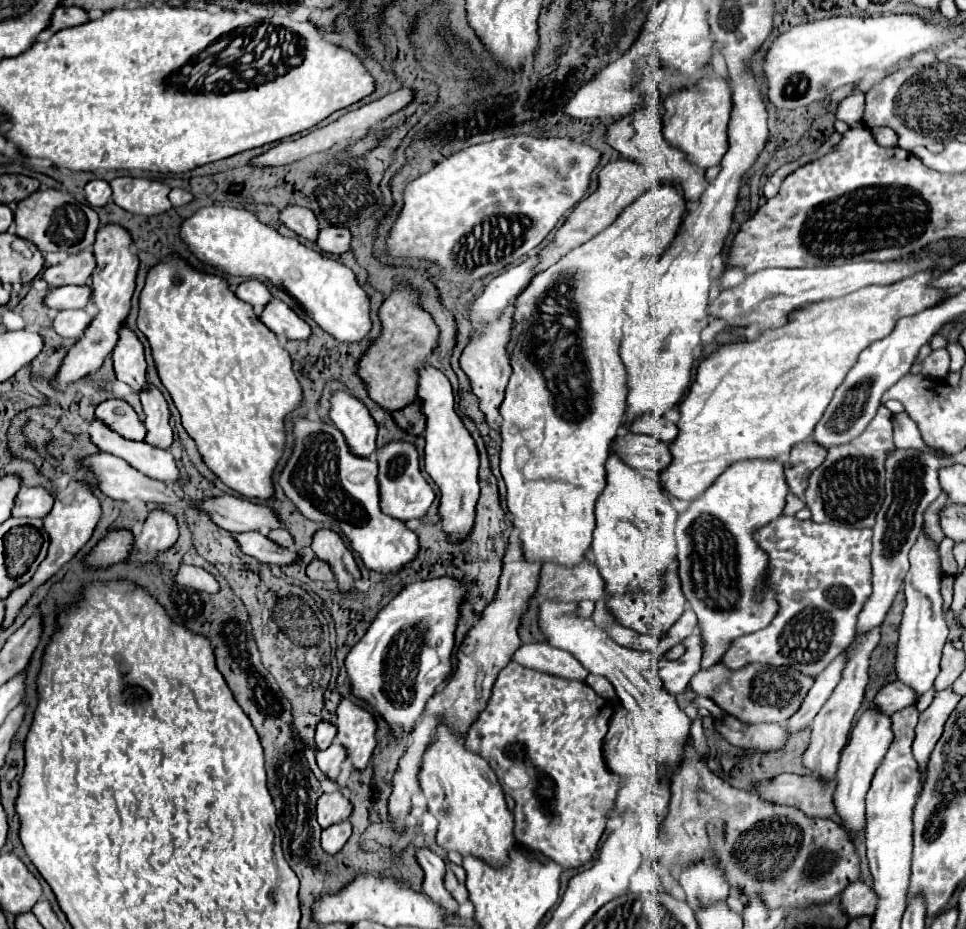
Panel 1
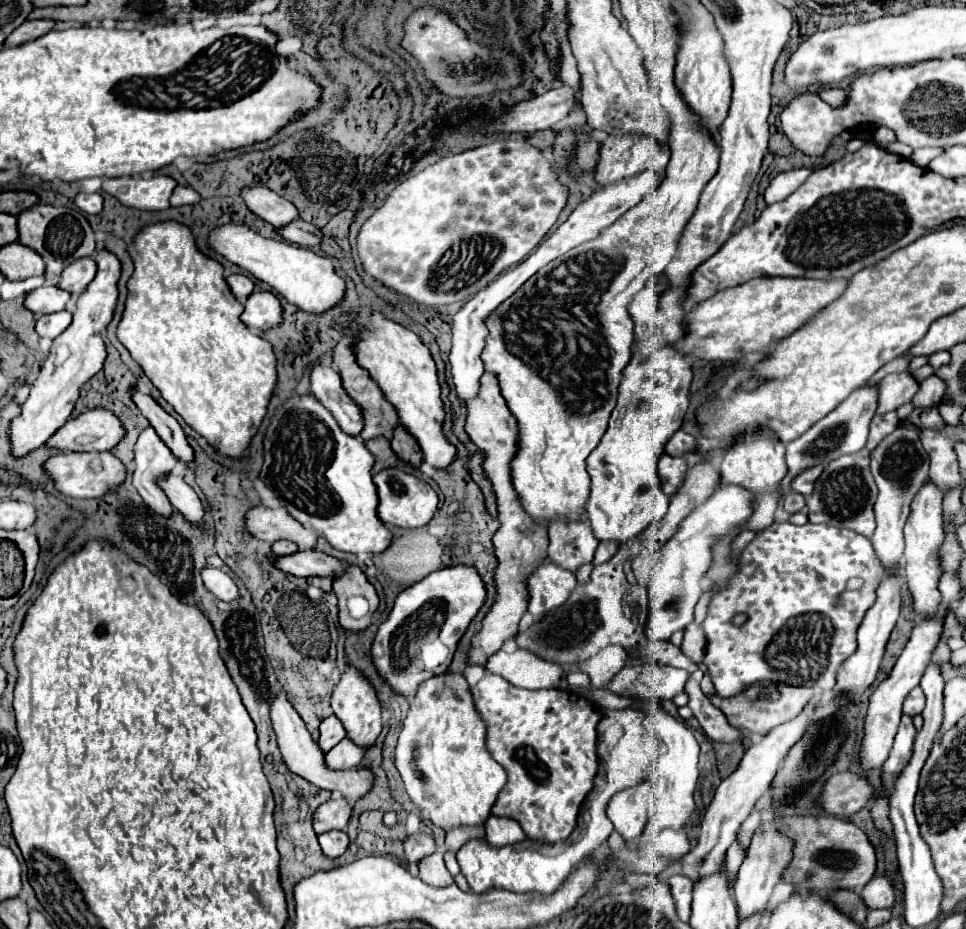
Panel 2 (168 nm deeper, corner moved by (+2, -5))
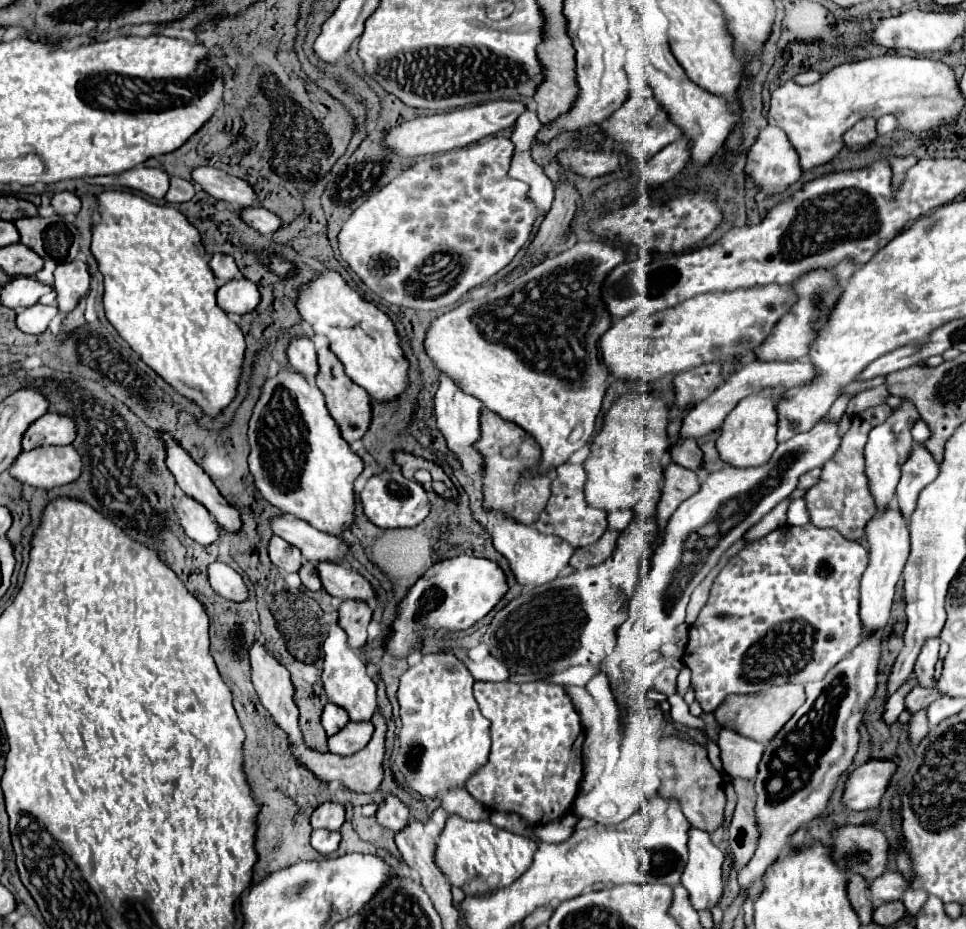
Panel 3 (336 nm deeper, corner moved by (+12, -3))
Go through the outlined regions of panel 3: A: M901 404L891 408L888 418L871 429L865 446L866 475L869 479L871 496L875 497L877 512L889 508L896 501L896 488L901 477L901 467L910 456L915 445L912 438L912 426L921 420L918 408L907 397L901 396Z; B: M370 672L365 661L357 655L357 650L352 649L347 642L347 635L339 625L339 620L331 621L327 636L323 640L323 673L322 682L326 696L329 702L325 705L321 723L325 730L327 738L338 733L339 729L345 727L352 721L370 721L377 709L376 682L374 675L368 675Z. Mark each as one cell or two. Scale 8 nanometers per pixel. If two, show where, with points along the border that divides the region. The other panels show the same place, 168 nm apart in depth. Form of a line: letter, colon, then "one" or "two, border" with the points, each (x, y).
A: one
B: two, border (329, 702), (339, 704), (351, 719)

